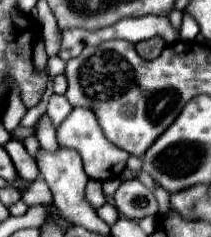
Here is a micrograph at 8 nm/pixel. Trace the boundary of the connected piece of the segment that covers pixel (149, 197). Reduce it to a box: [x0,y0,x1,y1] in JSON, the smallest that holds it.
[113,180,159,220]

